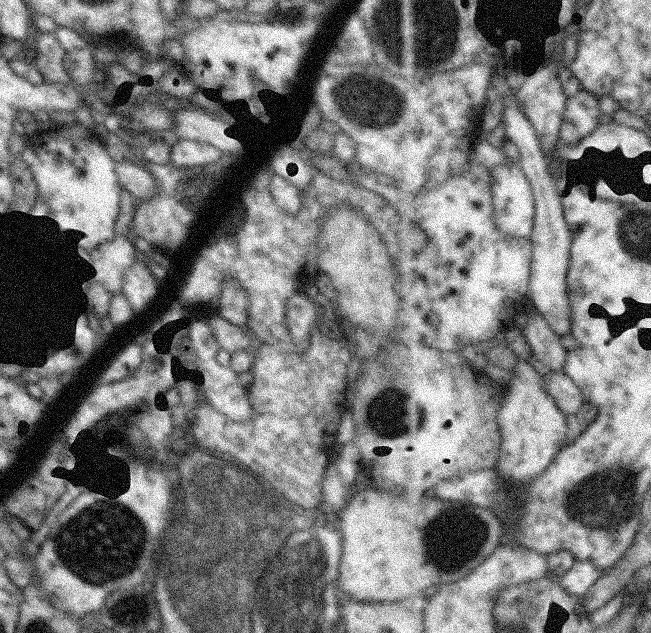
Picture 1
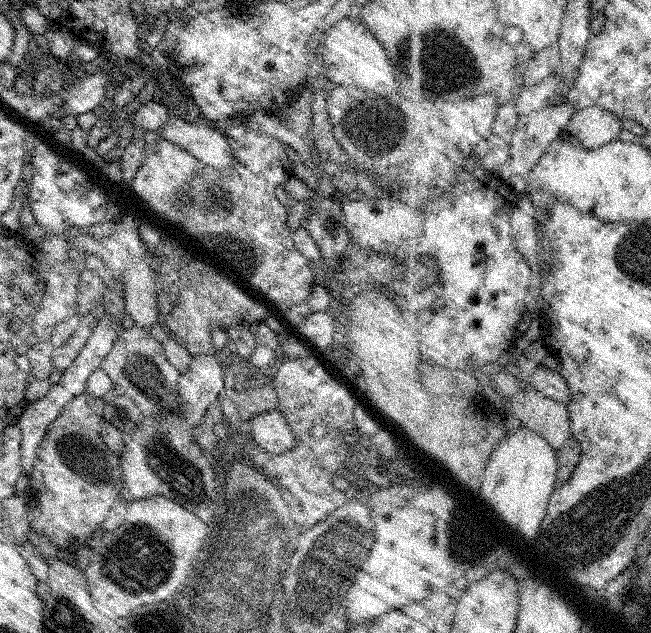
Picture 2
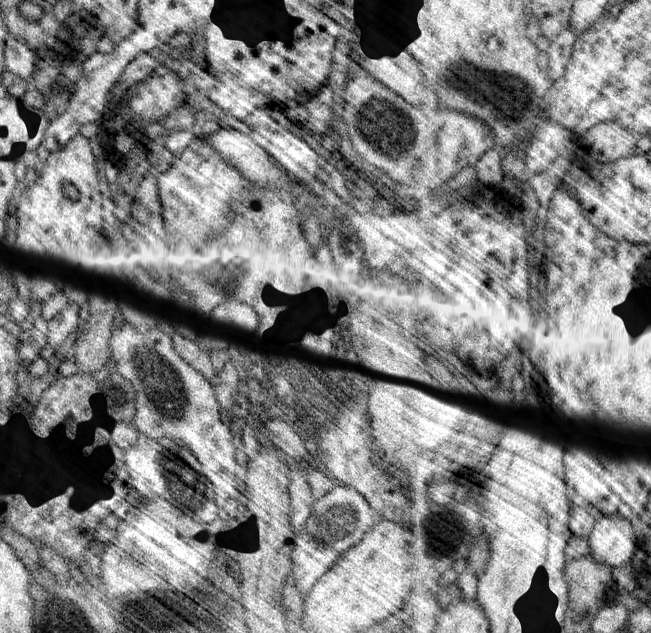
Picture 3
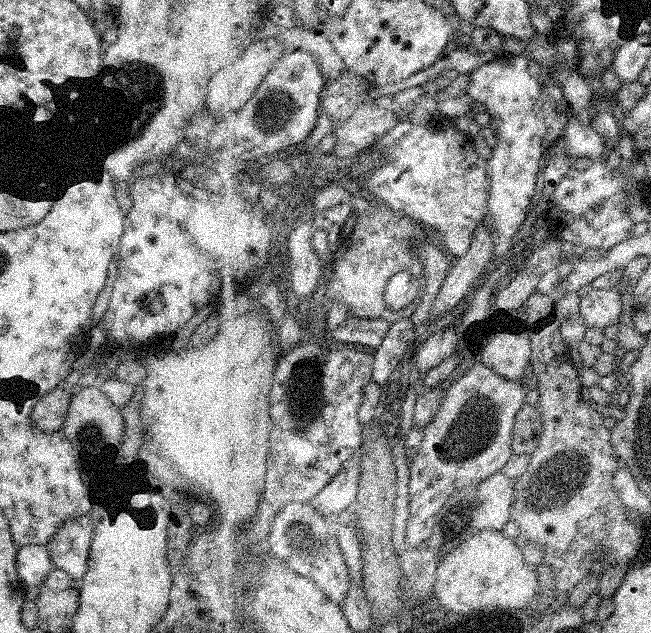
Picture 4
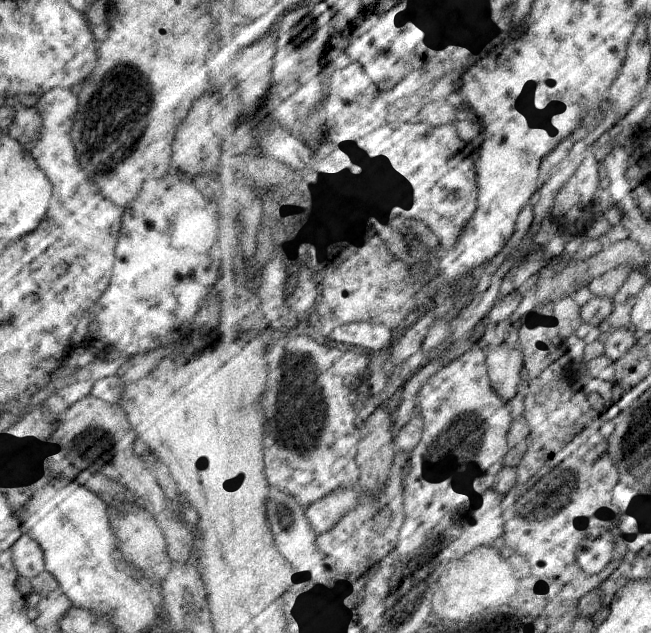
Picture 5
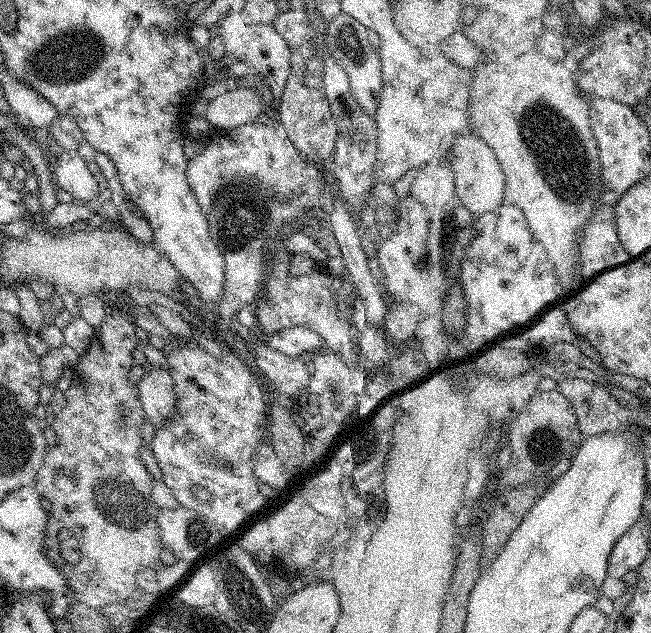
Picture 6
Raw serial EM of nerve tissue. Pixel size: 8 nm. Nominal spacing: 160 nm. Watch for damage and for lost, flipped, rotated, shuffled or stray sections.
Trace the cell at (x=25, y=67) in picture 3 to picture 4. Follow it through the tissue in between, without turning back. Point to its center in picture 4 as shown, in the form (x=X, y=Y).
(x=632, y=59)

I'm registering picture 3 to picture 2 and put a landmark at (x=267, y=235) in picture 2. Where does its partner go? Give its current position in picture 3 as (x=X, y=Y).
(x=284, y=244)

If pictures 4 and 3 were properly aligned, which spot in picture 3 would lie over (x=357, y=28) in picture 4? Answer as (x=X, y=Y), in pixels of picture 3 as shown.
(x=300, y=38)

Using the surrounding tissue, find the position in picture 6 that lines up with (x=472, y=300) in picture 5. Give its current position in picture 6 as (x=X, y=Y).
(x=181, y=297)

